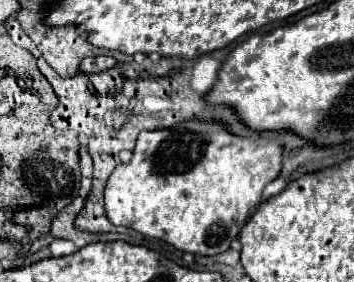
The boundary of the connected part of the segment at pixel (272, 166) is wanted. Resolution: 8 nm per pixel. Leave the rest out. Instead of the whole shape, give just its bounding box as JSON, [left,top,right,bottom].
[105,122,281,256]

